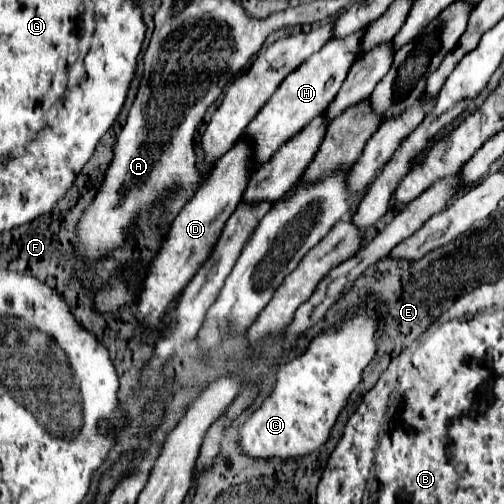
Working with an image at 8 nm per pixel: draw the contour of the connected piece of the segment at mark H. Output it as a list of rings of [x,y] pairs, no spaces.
[[[355,32],[343,40],[329,40],[319,52],[315,52],[281,82],[277,92],[241,134],[241,140],[243,136],[251,136],[251,140],[255,140],[255,160],[265,164],[271,154],[275,154],[291,136],[297,136],[315,116],[319,116],[331,104],[353,64],[361,36],[363,32]]]

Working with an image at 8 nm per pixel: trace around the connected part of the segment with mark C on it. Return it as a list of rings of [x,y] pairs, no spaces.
[[[355,312],[349,320],[343,322],[339,330],[323,332],[311,342],[311,346],[301,356],[283,364],[277,372],[277,386],[275,386],[273,396],[269,396],[263,402],[263,406],[255,410],[249,420],[245,420],[241,428],[243,452],[249,456],[259,456],[259,458],[279,456],[287,460],[291,456],[309,454],[323,445],[329,438],[329,430],[335,424],[337,414],[347,402],[347,396],[357,388],[363,368],[371,362],[375,354],[375,330],[377,330],[377,324],[371,312]]]

